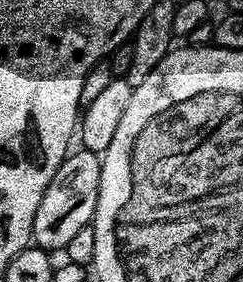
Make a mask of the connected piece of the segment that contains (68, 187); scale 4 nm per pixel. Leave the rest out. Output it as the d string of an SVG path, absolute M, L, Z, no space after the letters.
M84 150L70 151L59 170L55 170L55 178L51 178L43 202L39 202L39 210L35 210L32 243L46 250L63 250L78 230L90 227L99 198L100 181L101 156Z

